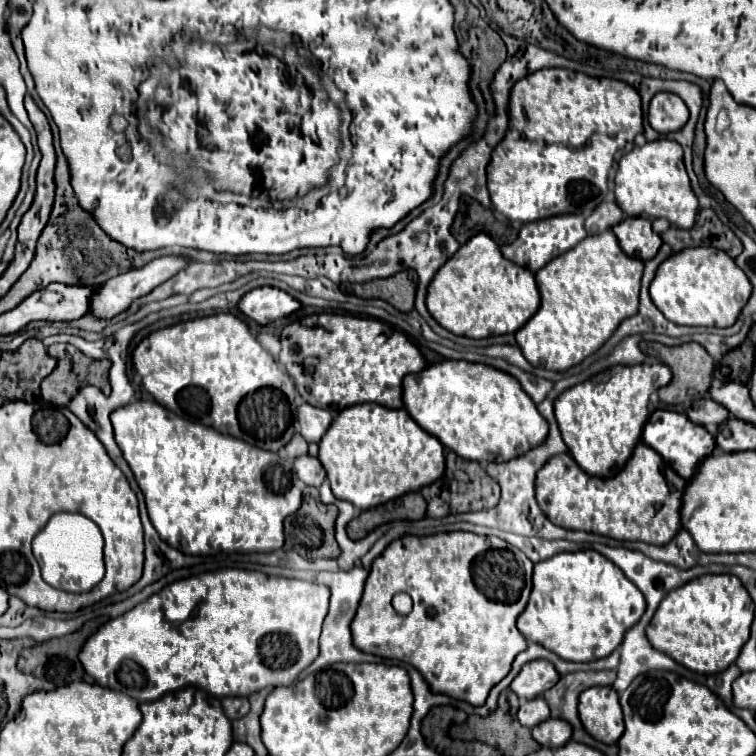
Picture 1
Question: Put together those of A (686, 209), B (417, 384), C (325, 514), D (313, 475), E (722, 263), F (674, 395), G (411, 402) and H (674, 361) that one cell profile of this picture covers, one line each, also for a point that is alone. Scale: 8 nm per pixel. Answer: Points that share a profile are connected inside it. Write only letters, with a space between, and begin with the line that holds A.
A
B G
C
D
E
F H

